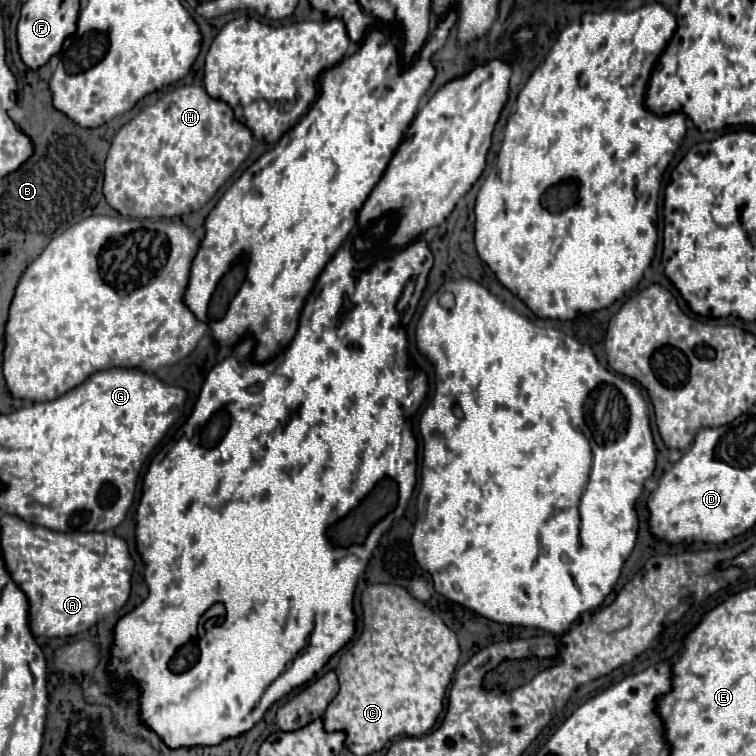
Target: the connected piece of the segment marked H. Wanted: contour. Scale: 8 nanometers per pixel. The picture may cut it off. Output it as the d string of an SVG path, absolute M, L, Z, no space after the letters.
M200 85L176 87L116 133L104 167L104 197L124 217L188 215L198 211L232 177L250 149L250 129L234 119L224 101L212 99Z

